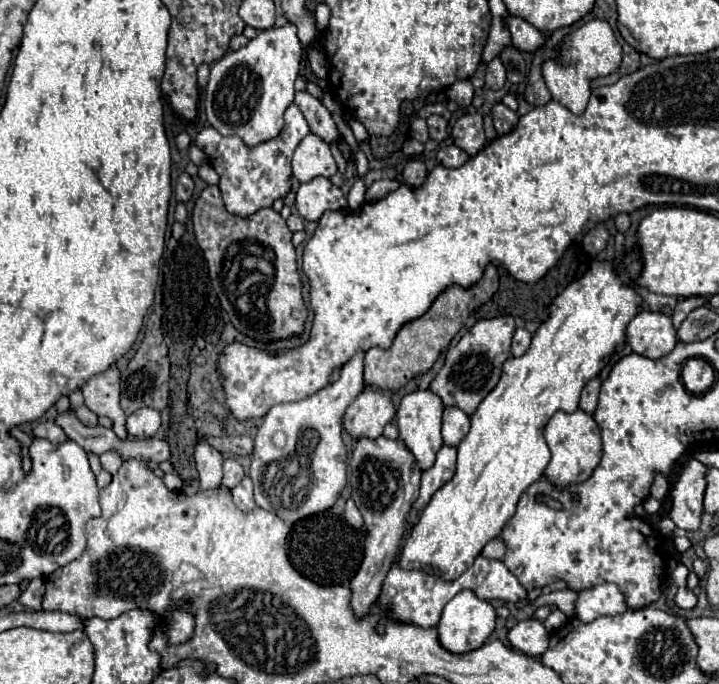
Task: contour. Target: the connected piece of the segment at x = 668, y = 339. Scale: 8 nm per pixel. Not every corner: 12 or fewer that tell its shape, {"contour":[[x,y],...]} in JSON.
{"contour":[[640,311],[626,327],[634,353],[668,355],[678,343],[670,317]]}

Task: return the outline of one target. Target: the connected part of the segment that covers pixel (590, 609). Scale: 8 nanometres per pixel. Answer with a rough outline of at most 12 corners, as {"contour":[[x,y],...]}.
{"contour":[[614,583],[578,593],[574,617],[594,621],[626,611]]}

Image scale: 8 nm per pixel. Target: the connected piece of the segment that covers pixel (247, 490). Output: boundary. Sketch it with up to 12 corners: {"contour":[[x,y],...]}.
{"contour":[[244,477],[232,489],[236,507],[244,513],[256,507],[252,481]]}

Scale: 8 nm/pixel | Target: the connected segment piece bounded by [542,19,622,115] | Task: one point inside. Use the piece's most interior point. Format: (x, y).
(592, 51)

